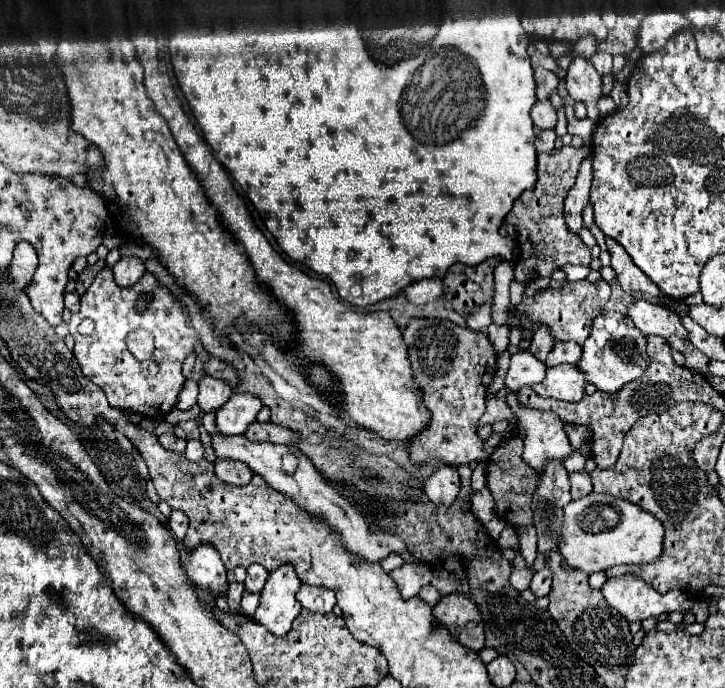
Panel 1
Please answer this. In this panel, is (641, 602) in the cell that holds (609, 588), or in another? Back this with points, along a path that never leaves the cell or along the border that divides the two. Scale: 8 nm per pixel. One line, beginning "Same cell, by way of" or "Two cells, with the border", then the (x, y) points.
Same cell, by way of (629, 605), (640, 601)

